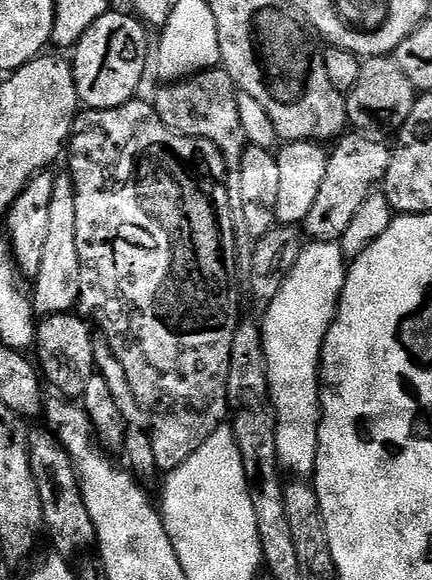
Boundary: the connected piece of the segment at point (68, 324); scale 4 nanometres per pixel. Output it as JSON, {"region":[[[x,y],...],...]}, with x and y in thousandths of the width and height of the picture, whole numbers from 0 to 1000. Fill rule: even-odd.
{"region":[[[157,538],[109,545],[86,560],[76,591],[76,598],[88,600],[83,628],[104,660],[113,667],[118,662],[134,674],[127,678],[137,684],[190,684],[194,672],[204,672],[204,659],[222,647],[218,631],[220,581],[208,579],[206,564],[211,566],[211,560],[188,543]]]}

